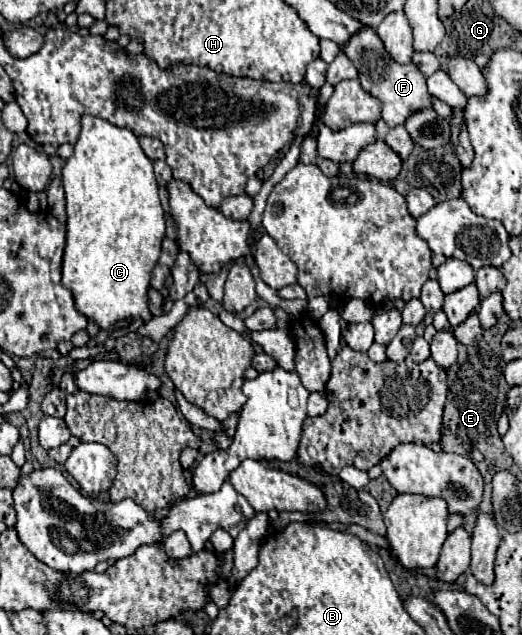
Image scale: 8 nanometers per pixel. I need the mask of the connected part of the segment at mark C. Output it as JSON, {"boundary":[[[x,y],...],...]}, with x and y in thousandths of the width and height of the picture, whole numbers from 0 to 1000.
{"boundary":[[[159,181],[144,241],[121,263],[121,294],[128,307],[128,386],[117,446],[136,455],[148,487],[193,518],[209,518],[243,499],[285,506],[282,455],[316,373],[316,332],[301,307],[293,257],[274,241],[255,206],[228,203],[193,184]]]}

